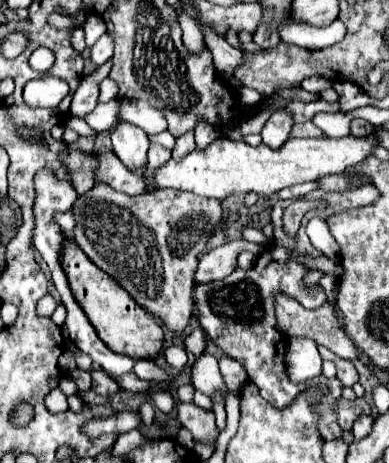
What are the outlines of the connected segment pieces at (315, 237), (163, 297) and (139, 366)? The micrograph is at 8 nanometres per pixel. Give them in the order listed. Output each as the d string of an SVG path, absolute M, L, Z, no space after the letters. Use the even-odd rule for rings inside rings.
M312 218L306 226L306 234L316 250L320 250L330 260L340 260L340 248L328 230L328 224L322 218Z
M100 182L76 200L74 242L110 274L142 308L160 318L172 332L182 332L192 316L192 288L198 256L214 230L224 224L222 202L180 190L156 190L128 196Z
M138 360L134 366L134 374L140 380L150 380L150 382L164 382L170 380L164 370L160 370L152 360Z

